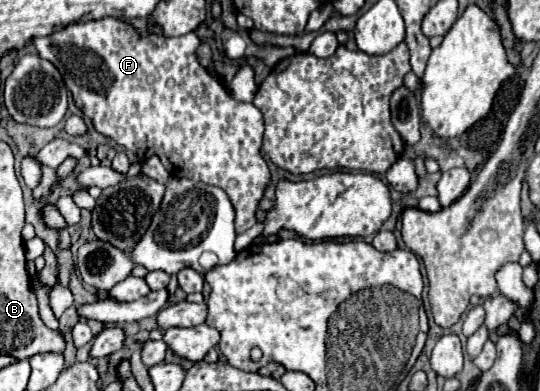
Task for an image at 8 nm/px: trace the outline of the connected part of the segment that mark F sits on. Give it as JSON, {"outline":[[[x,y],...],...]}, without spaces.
{"outline":[[[100,18],[72,24],[52,36],[36,38],[32,42],[38,54],[60,70],[64,84],[72,92],[74,104],[84,112],[98,134],[114,140],[124,150],[134,152],[140,160],[158,156],[166,170],[176,178],[190,178],[222,188],[236,208],[238,234],[244,234],[256,224],[258,202],[272,182],[268,164],[260,154],[264,132],[262,112],[254,104],[234,100],[226,84],[198,62],[196,50],[202,42],[194,32],[176,38],[156,32],[140,36],[130,22]]]}

